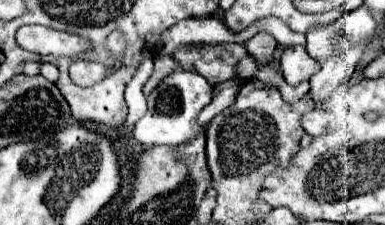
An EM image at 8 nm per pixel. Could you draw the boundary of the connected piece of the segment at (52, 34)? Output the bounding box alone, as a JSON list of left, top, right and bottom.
[16,26,92,56]

